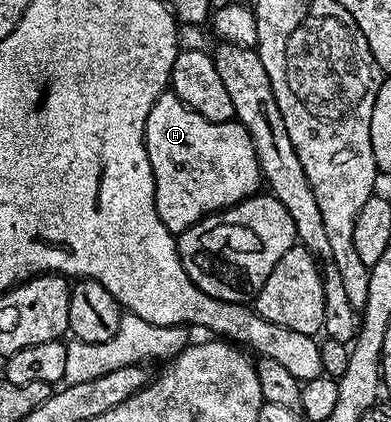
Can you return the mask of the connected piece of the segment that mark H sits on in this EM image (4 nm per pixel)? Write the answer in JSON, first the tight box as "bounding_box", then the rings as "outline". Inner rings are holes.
{"bounding_box":[145,90,261,234],"outline":[[[168,90],[160,94],[157,102],[153,102],[153,110],[149,110],[145,138],[149,166],[153,170],[157,214],[172,234],[184,232],[199,220],[240,204],[242,200],[260,191],[261,177],[257,154],[253,150],[253,142],[245,126],[241,126],[236,119],[209,122],[209,118],[201,118],[201,114],[185,106],[185,102],[181,102],[181,98],[177,98],[175,92]]]}

